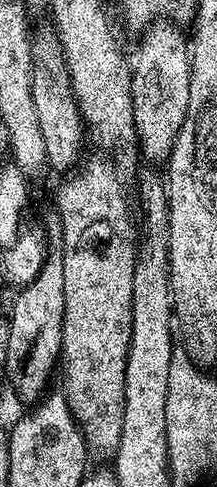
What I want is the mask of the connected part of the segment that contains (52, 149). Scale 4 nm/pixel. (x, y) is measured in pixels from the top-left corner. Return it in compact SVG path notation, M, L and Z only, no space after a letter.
M52 27L35 30L30 45L32 53L32 105L36 105L36 119L40 121L40 137L44 137L46 162L51 168L69 172L80 163L78 154L83 154L79 116L71 100L69 86L63 70L59 42Z

